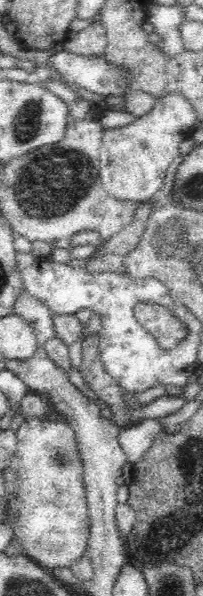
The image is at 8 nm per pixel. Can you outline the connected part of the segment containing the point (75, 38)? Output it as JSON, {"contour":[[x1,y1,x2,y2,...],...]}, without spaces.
{"contour":[[91,23,85,31,73,35,69,33,67,41,63,43,65,51,75,53,75,55,87,55,87,57,99,57,105,55,107,49,107,33,101,23]]}

